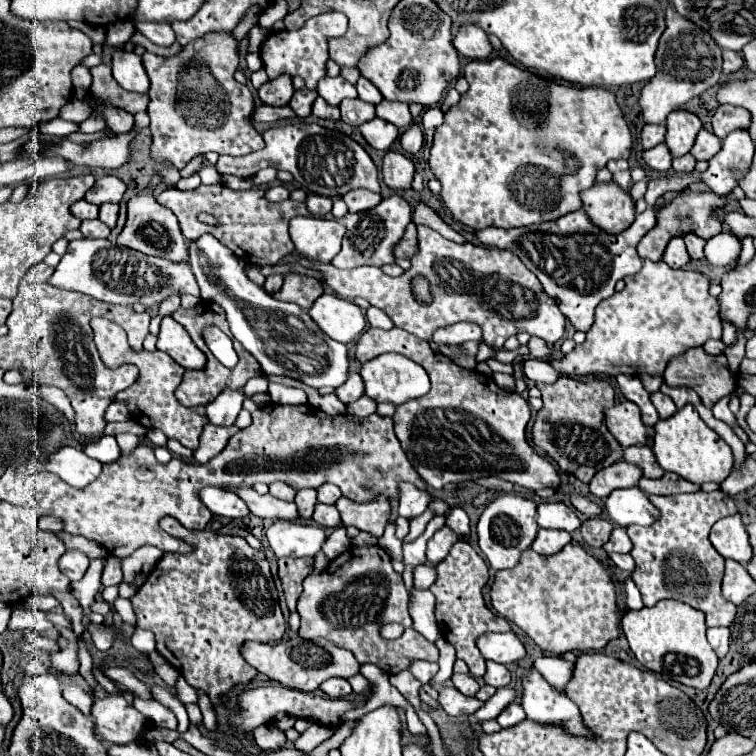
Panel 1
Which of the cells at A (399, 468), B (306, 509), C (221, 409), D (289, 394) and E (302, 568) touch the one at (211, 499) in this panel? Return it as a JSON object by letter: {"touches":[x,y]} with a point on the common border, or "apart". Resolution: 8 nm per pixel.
{"A":{"touches":[201,501]},"B":"apart","C":"apart","D":"apart","E":"apart"}

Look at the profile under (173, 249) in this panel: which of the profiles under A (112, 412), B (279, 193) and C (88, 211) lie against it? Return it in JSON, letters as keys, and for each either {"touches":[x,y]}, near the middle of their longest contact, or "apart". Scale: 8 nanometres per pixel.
{"A":"apart","B":"apart","C":"apart"}

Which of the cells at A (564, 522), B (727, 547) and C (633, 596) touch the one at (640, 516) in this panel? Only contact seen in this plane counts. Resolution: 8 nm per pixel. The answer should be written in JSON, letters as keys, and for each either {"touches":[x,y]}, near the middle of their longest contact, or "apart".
{"A":"apart","B":"apart","C":"apart"}

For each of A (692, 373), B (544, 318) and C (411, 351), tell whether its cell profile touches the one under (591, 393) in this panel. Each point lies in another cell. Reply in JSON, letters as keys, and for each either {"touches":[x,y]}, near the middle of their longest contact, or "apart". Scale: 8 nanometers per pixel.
{"A":"apart","B":"apart","C":{"touches":[552,461]}}

